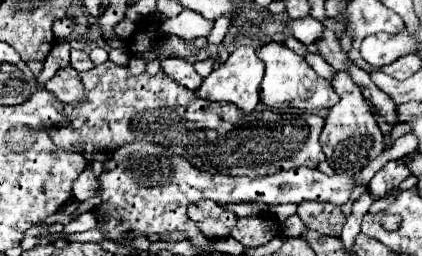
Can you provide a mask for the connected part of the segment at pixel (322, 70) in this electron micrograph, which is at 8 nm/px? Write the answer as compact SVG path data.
M306 54L304 56L304 60L312 66L312 70L318 74L318 76L322 76L322 78L326 78L326 80L330 80L332 78L332 74L336 72L332 66L328 66L326 64L326 60L324 58L320 58L318 54Z

